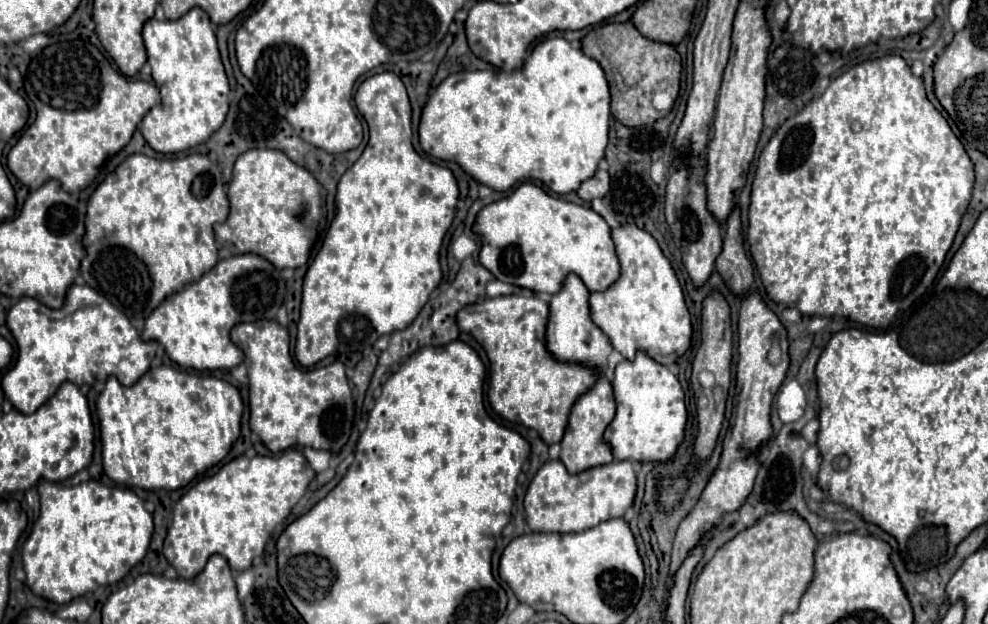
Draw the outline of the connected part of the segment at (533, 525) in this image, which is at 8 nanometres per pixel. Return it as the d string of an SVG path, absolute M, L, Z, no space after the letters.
M548 461L540 467L540 471L536 473L536 477L532 479L526 491L526 497L524 497L526 523L536 533L580 533L600 525L602 521L622 517L626 509L632 505L634 495L636 495L636 473L630 461L612 461L610 465L594 467L578 475L570 475L562 465L562 461Z

